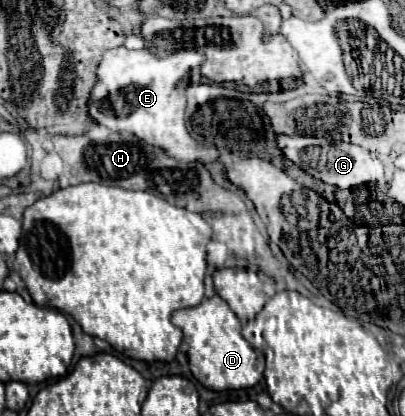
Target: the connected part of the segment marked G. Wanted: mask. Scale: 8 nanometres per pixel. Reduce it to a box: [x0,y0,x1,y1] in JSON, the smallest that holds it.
[277,134,383,188]

